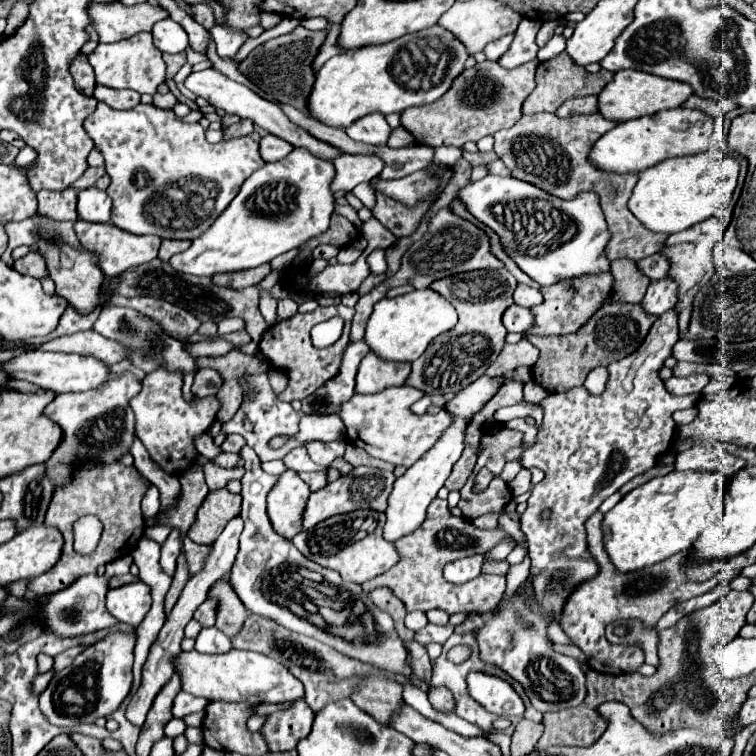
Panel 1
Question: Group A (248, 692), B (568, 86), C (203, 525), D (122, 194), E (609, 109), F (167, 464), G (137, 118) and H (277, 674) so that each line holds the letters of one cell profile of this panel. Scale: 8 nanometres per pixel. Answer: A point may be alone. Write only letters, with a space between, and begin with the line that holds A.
A H
B
C
D G
E
F

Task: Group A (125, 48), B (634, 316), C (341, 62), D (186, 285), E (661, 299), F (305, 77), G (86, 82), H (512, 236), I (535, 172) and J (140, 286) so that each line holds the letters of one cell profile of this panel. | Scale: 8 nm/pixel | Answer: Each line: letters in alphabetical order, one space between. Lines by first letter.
A
B
C
D J
E
F
G
H
I

